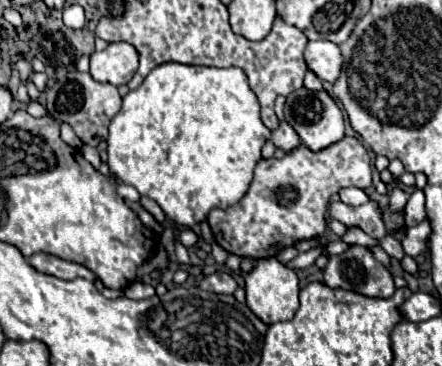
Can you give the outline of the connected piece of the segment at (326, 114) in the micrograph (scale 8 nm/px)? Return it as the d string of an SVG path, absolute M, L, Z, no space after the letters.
M301 87L293 93L289 93L287 103L285 103L285 121L299 133L301 143L305 147L309 147L311 151L321 151L329 145L337 143L345 135L345 123L343 123L341 109L337 107L337 103L329 97L329 93L325 89L309 91L309 89Z

